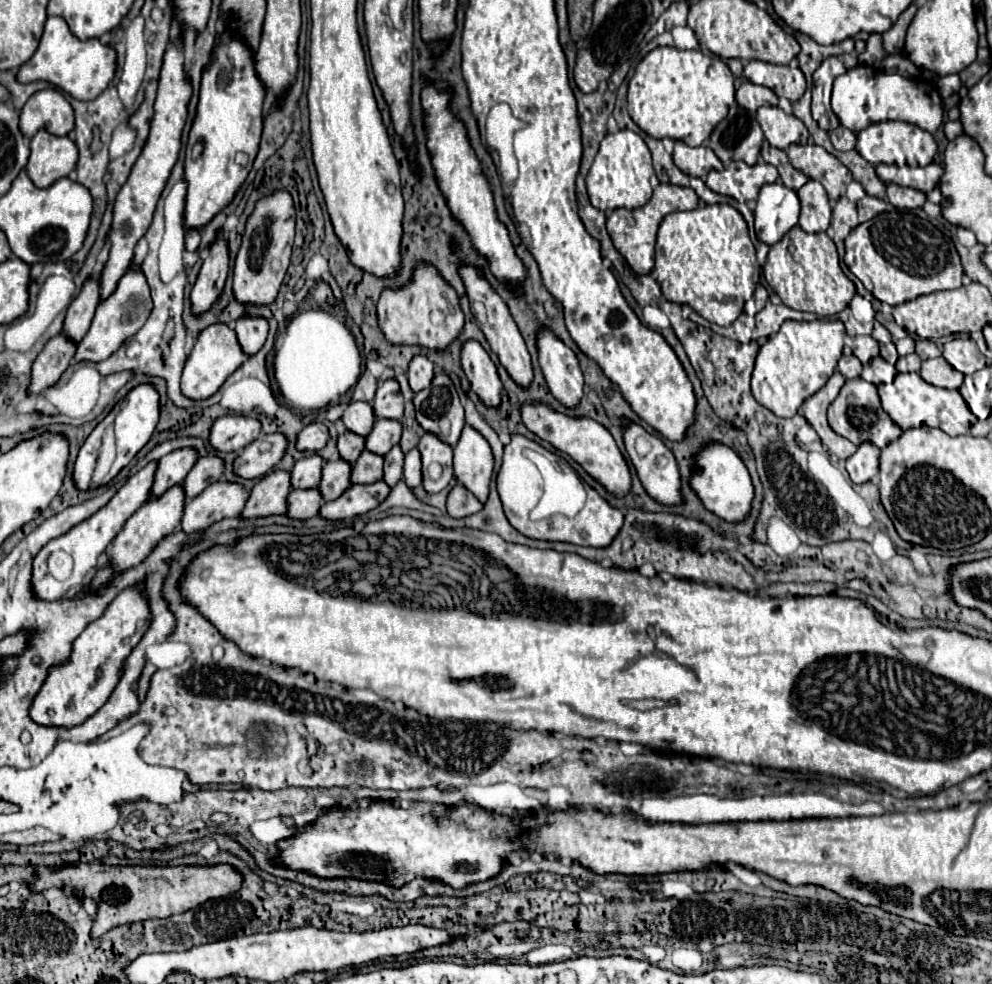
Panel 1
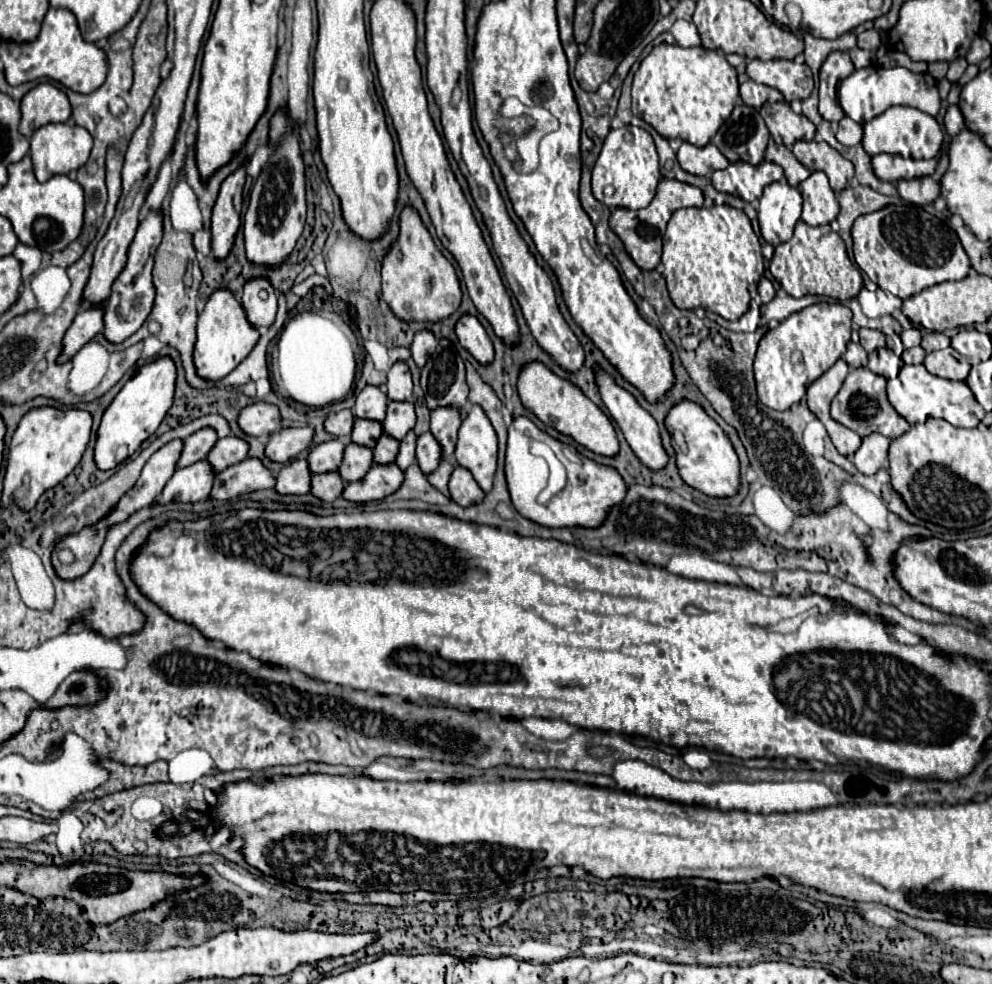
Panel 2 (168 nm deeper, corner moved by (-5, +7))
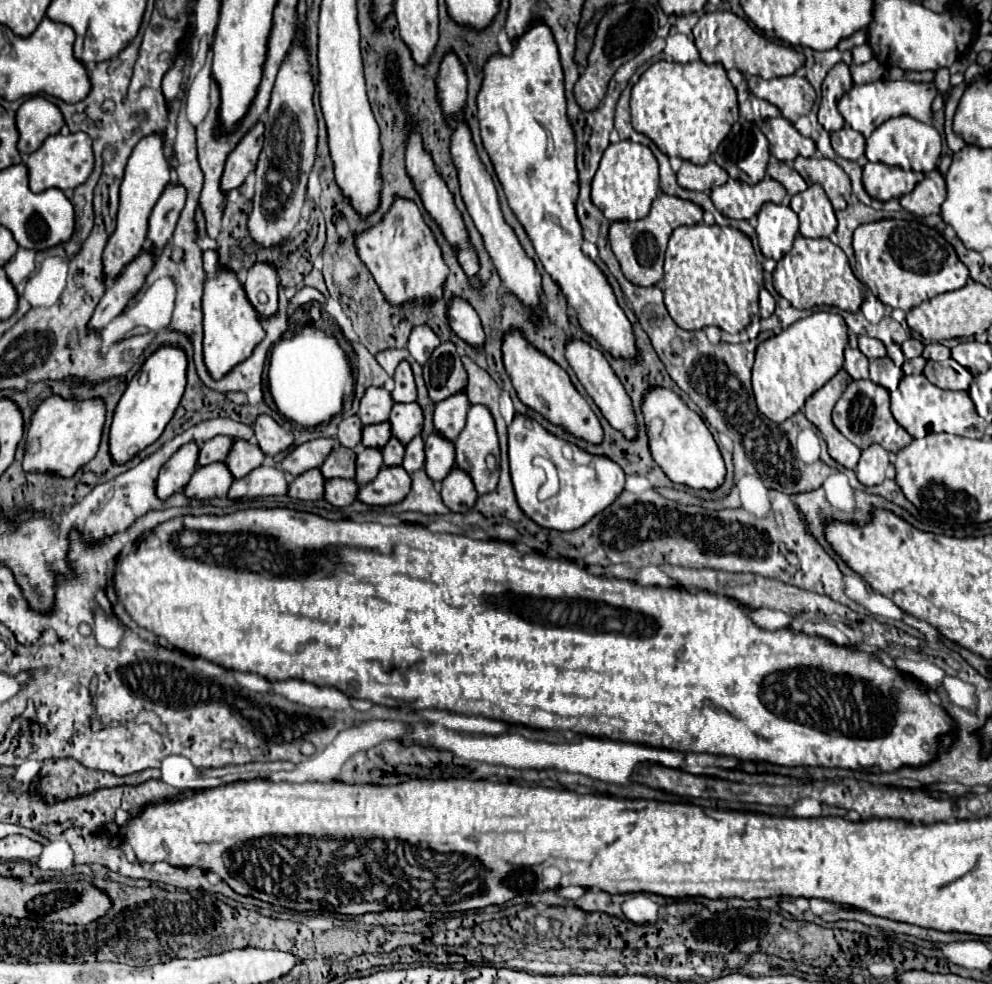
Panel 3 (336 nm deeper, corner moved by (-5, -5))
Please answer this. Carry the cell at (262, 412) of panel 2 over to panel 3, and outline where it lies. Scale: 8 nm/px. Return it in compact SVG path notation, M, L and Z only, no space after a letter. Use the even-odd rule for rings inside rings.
M261 414L255 424L253 424L253 430L255 430L255 438L259 442L259 448L267 454L267 456L275 456L283 450L287 450L293 442L293 434L291 430L283 428L281 424L277 424L271 416L267 414Z

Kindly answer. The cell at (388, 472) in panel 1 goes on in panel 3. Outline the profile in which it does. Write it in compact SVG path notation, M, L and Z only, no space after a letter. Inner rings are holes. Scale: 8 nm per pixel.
M415 436L407 446L405 446L405 458L403 458L403 468L413 474L417 470L423 468L425 462L425 454L423 454L423 440L421 436Z

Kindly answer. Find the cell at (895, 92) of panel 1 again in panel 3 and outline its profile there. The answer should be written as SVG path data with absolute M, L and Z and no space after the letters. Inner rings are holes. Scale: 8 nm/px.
M877 80L861 86L853 86L843 98L839 100L839 112L845 118L845 122L861 132L865 138L871 136L871 132L895 116L913 116L919 122L929 122L933 118L931 104L937 96L937 88L933 82L909 82L909 80Z

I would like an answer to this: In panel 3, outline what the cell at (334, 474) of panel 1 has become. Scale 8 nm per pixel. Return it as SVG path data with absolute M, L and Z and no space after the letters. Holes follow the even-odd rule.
M363 448L361 452L357 452L357 462L355 462L355 466L357 466L355 482L357 482L359 486L371 482L371 480L377 476L377 472L381 470L381 466L383 466L381 452L375 450L375 448Z

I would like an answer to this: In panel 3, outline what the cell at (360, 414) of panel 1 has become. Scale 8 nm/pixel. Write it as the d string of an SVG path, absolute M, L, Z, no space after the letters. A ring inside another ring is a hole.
M367 388L359 408L359 418L363 426L387 422L393 404L395 402L391 400L391 394L385 388Z

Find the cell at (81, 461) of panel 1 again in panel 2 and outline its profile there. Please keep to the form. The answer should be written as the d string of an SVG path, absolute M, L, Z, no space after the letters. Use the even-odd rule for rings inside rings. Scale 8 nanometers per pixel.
M159 356L157 360L143 364L139 372L125 382L121 392L113 398L109 408L103 414L101 426L99 426L99 438L95 444L95 464L101 470L111 470L117 466L115 452L121 444L127 444L129 454L133 454L161 424L167 410L173 404L175 394L175 380L177 380L177 368L175 362L169 356Z

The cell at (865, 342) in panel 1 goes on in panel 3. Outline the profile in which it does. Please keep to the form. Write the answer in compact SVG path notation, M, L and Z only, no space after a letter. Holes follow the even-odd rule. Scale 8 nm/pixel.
M859 338L859 348L863 352L867 352L867 358L885 358L885 350L883 344L879 340L871 340L871 338Z

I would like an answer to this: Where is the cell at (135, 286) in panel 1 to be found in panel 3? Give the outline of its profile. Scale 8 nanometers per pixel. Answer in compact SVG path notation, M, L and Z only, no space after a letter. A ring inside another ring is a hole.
M169 184L161 194L161 198L157 200L149 216L149 232L147 232L147 240L155 252L161 252L167 246L175 230L179 212L183 210L183 204L185 204L185 192L183 186L179 184Z

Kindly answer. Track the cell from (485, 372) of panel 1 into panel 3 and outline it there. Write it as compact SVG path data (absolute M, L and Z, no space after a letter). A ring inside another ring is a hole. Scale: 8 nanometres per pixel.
M455 298L449 312L447 312L451 330L465 340L469 346L473 348L481 348L485 344L485 332L481 326L481 320L477 316L477 312L461 298Z

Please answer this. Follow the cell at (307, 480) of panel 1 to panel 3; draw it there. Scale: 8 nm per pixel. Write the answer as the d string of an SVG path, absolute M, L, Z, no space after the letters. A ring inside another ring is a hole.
M337 446L325 458L323 466L319 468L323 478L353 478L355 476L355 452L351 448Z

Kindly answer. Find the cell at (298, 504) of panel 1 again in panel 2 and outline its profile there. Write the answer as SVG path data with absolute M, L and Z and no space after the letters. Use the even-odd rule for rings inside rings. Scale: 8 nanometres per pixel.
M325 472L325 474L313 474L311 480L311 492L325 500L325 502L333 502L335 498L339 498L343 494L345 482L339 476L339 472Z

